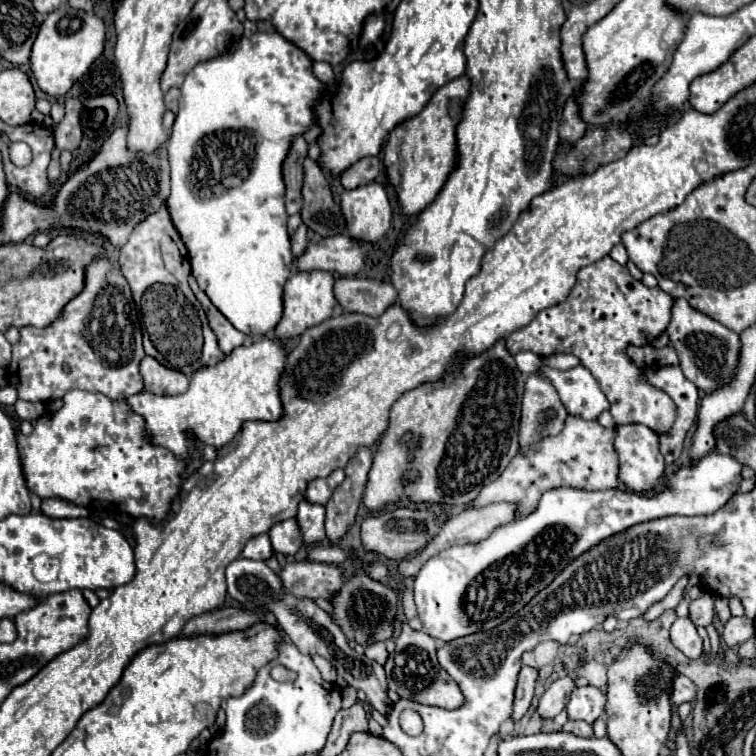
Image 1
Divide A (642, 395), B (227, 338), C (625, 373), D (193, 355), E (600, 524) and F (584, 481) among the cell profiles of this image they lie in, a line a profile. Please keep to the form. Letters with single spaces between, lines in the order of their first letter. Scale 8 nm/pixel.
A C
B
D
E
F

